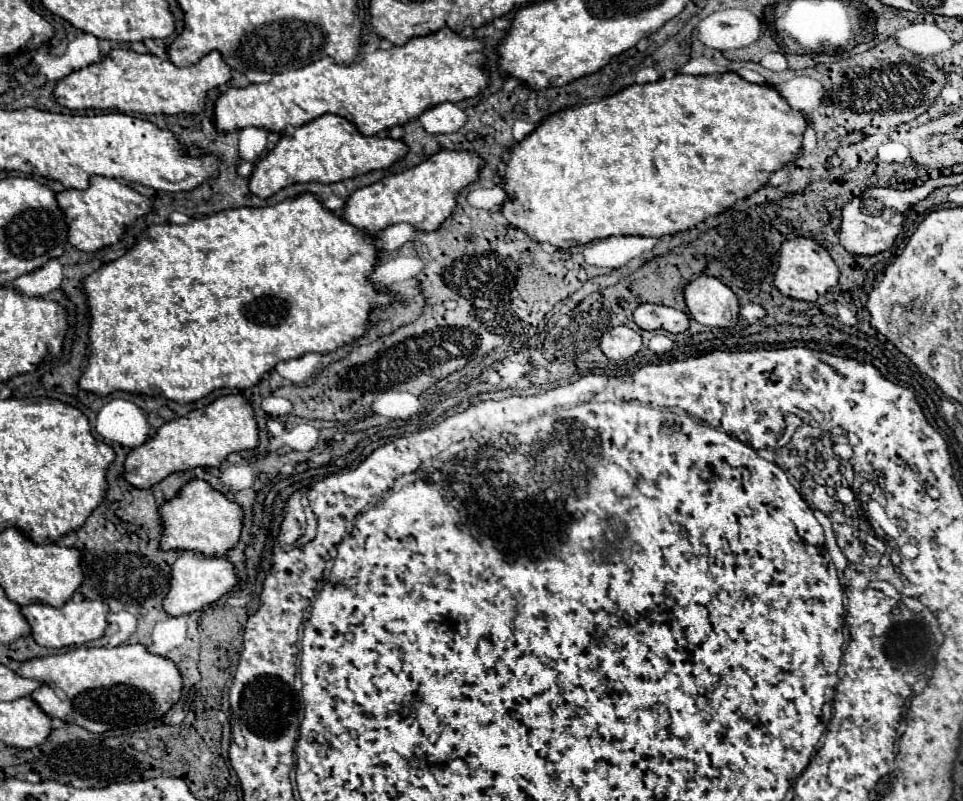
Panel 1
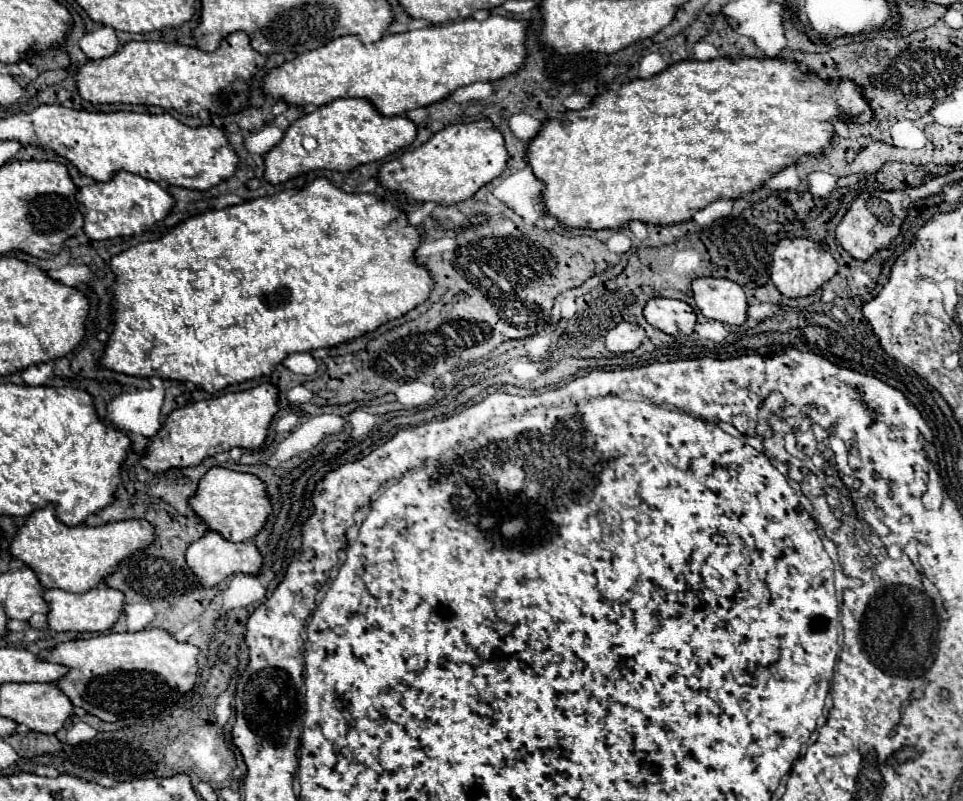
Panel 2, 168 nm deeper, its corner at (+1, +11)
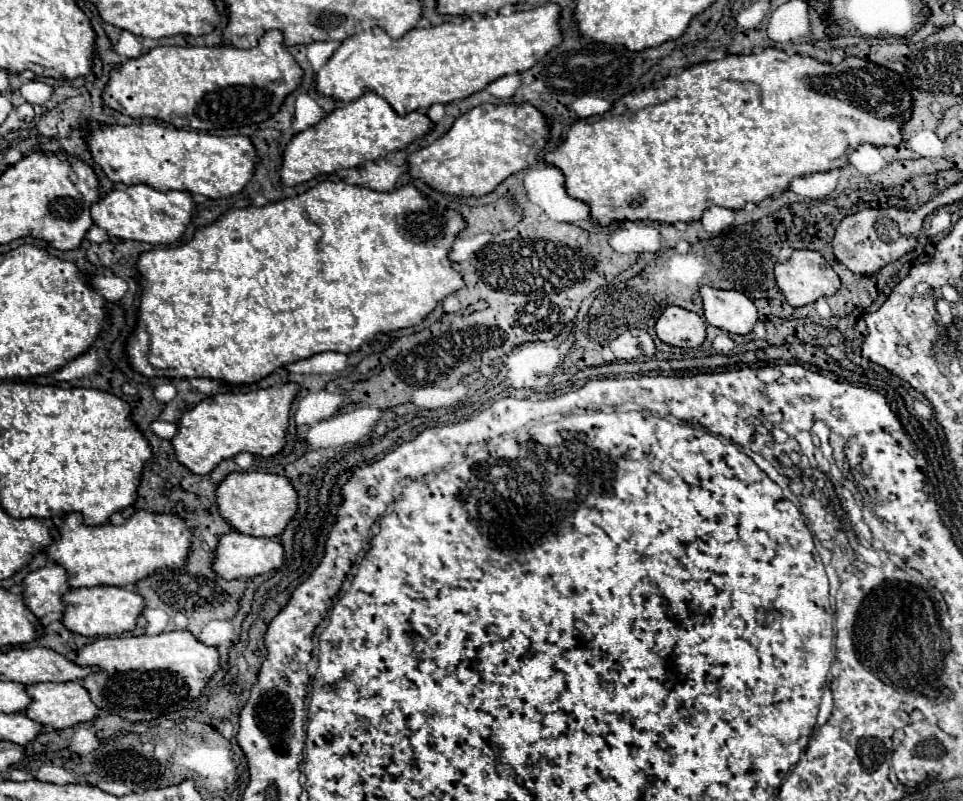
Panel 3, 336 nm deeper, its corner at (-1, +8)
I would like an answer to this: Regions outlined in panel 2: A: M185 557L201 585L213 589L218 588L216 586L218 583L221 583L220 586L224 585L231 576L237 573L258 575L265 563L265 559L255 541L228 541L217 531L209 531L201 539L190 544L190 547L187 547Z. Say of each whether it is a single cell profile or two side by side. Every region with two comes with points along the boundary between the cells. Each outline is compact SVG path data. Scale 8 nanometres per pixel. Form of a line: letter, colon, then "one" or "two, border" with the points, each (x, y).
A: one

